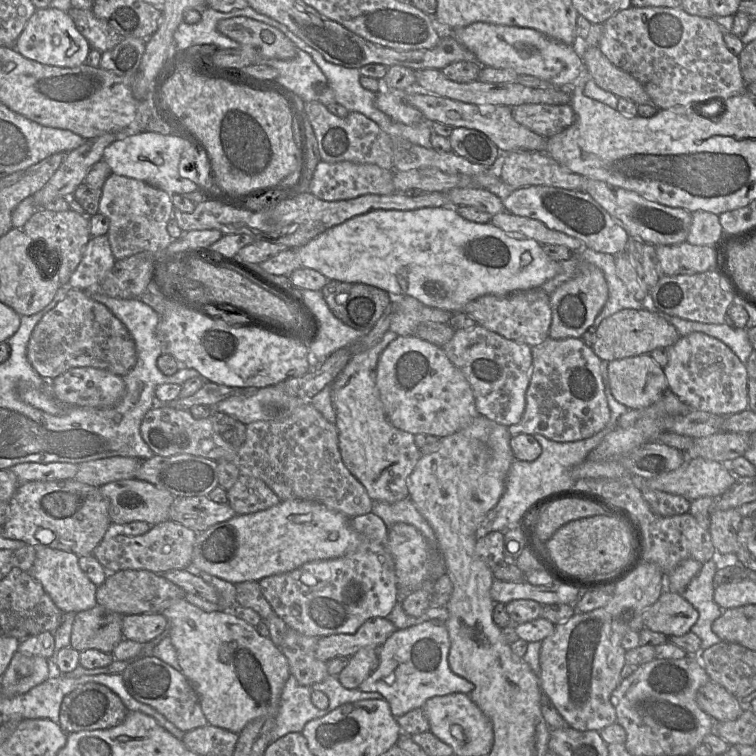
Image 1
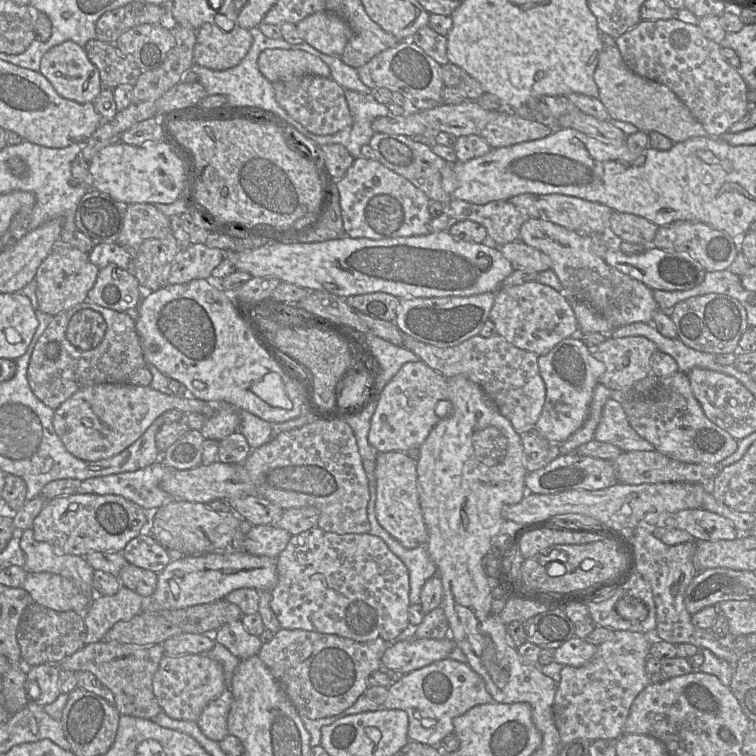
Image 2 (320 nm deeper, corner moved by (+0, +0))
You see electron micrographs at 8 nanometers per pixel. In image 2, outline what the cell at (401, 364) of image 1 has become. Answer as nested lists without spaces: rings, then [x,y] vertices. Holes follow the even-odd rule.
[[[423,361],[405,363],[385,385],[372,416],[369,443],[377,452],[406,452],[421,446],[433,427],[453,413],[447,378]]]

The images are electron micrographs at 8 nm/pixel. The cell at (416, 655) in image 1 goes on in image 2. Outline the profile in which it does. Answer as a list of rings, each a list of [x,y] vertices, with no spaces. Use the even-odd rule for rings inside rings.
[[[451,658],[436,661],[407,673],[388,688],[383,704],[386,709],[404,710],[408,714],[409,740],[439,747],[443,738],[454,731],[453,719],[477,705],[497,703],[486,689],[483,678],[467,663]]]

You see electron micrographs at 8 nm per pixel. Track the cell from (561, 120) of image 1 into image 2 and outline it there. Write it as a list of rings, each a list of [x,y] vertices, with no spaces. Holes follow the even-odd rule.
[[[505,109],[497,112],[497,116],[480,132],[480,136],[491,148],[541,139],[554,130],[543,123],[525,119]]]

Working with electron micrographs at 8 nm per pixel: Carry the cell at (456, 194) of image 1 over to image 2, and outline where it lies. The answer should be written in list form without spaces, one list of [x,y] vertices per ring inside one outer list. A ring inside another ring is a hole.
[[[529,217],[521,225],[519,237],[525,244],[540,250],[550,257],[552,261],[551,269],[558,276],[563,286],[563,292],[568,299],[585,303],[591,310],[606,319],[614,328],[636,322],[652,323],[653,315],[659,309],[653,290],[644,283],[608,265],[592,250],[592,237],[590,235],[567,229],[550,221]]]

